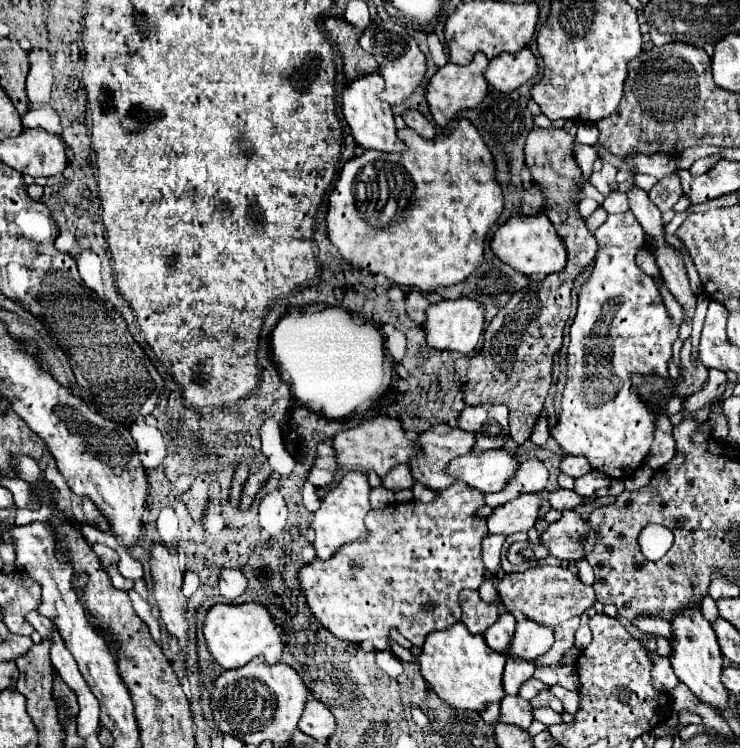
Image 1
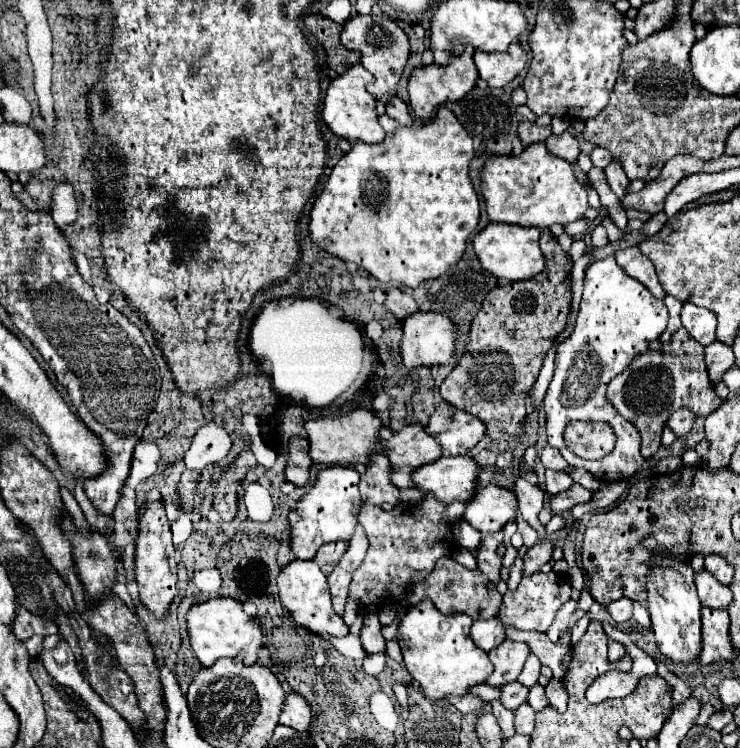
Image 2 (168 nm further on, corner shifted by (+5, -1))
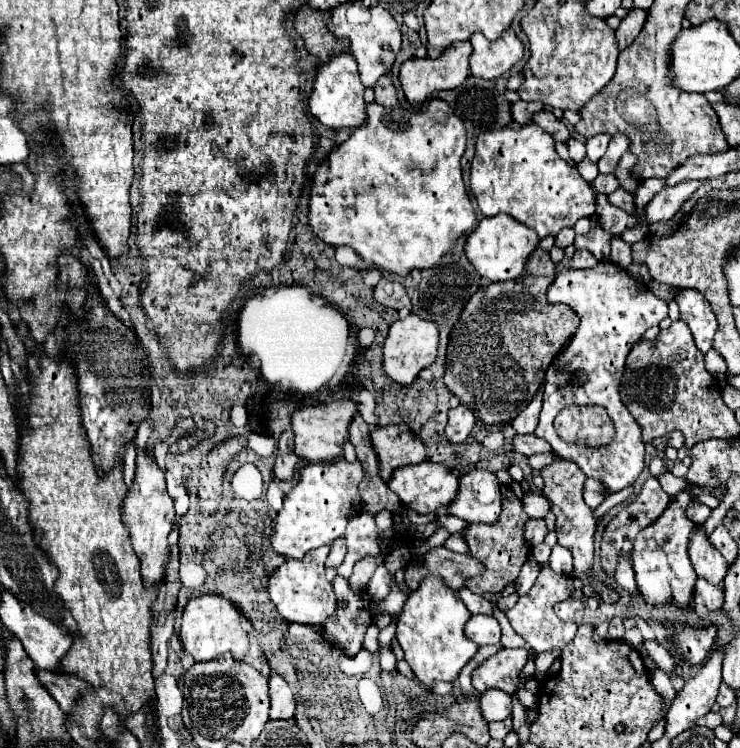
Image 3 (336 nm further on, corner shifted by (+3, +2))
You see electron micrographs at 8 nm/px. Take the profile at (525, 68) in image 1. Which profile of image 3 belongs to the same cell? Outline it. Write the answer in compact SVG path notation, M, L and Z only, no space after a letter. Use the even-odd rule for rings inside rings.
M506 29L496 41L486 39L482 33L474 33L470 43L474 47L470 55L470 73L482 79L502 77L524 55L524 47L512 29Z

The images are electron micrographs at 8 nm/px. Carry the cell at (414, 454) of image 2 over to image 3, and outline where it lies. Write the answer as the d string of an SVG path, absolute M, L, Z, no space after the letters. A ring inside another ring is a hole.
M406 425L374 429L370 433L370 443L378 455L378 469L384 483L390 481L390 475L396 467L422 463L426 459L424 443L414 437Z

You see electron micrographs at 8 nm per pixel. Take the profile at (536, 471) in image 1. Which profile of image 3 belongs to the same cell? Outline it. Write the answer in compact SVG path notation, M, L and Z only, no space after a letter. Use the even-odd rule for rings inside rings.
M500 430L490 432L482 441L483 446L494 452L500 452L504 445L505 437Z

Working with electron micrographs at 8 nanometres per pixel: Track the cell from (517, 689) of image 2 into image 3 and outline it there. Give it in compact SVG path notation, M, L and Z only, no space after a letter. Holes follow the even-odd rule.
M490 689L480 697L480 709L484 721L504 721L512 713L512 697L504 691Z

